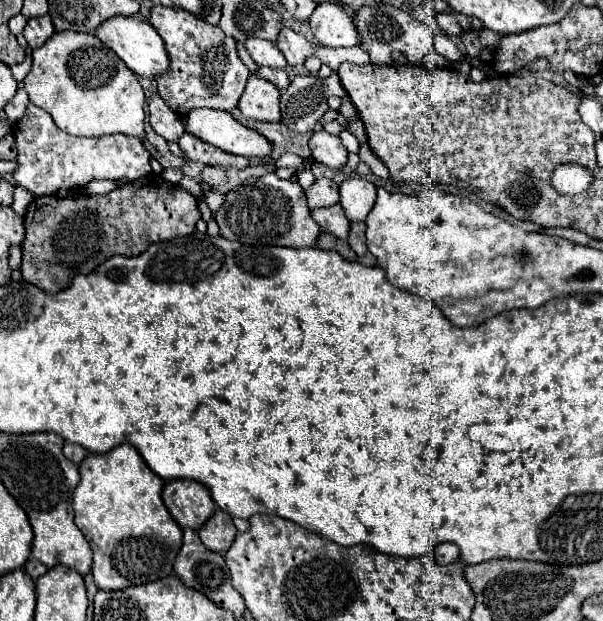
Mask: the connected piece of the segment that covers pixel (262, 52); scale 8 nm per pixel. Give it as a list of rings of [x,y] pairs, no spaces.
[[[248,38],[244,42],[248,54],[252,56],[252,60],[260,66],[270,66],[270,68],[286,68],[286,58],[282,56],[282,52],[278,50],[278,46],[274,42],[268,40],[260,40],[260,38]]]

